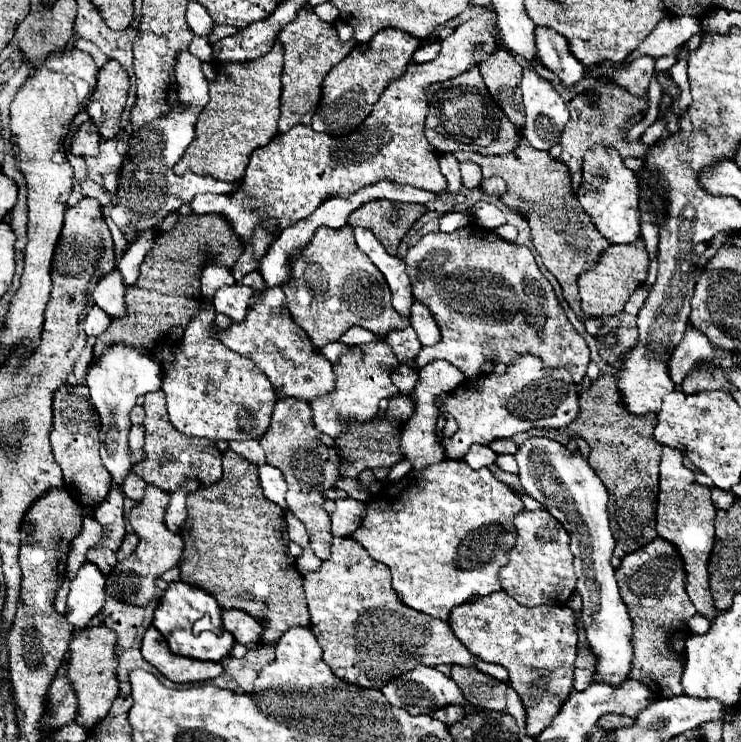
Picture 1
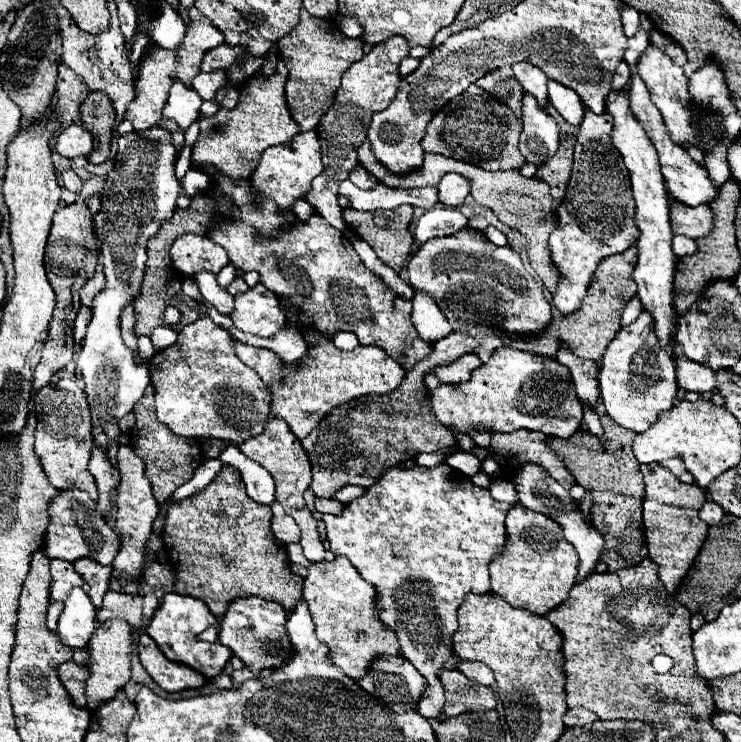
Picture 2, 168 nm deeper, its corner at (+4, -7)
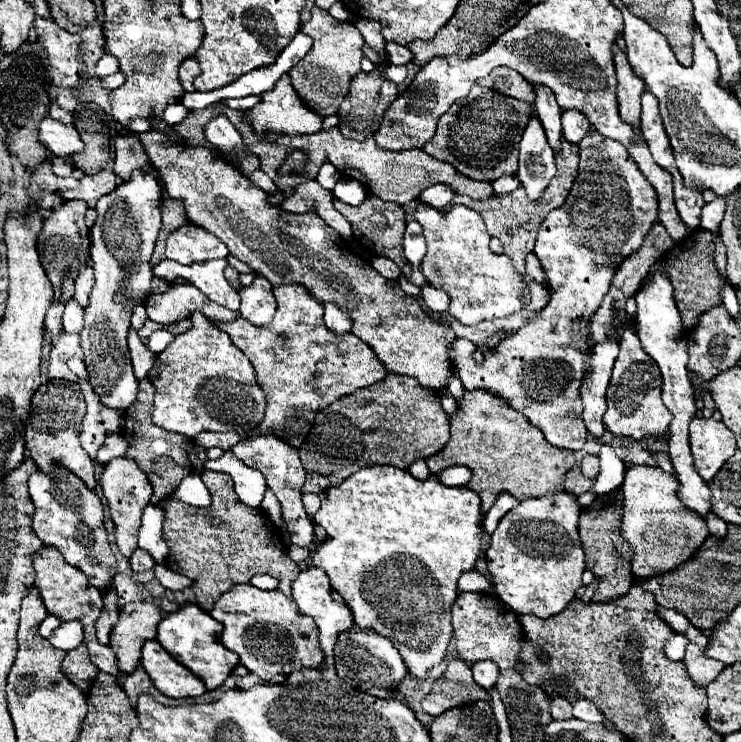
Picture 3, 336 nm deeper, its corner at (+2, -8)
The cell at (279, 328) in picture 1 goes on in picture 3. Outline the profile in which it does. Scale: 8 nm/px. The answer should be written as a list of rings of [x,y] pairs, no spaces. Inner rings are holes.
[[[256,276],[252,286],[240,288],[240,316],[254,326],[266,326],[272,322],[276,312],[276,300],[272,294],[272,284],[266,278]]]

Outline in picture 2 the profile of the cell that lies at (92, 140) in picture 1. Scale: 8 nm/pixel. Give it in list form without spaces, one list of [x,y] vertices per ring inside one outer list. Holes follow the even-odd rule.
[[[82,125],[64,127],[56,139],[56,151],[68,159],[88,155],[90,149],[92,149],[92,135]]]

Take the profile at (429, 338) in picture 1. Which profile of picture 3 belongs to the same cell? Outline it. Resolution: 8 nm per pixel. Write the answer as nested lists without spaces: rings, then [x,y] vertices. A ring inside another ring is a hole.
[[[422,286],[422,300],[430,312],[446,312],[448,310],[448,294],[444,290],[436,290],[432,286]]]

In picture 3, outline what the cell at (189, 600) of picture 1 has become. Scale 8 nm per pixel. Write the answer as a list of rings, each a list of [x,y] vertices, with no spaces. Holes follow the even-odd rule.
[[[188,602],[180,610],[162,618],[162,622],[158,624],[156,640],[176,662],[186,666],[192,674],[196,674],[206,684],[208,690],[214,690],[216,686],[224,684],[232,668],[238,664],[236,654],[222,646],[220,634],[222,634],[220,622],[216,622],[206,610],[200,610],[200,606]]]

